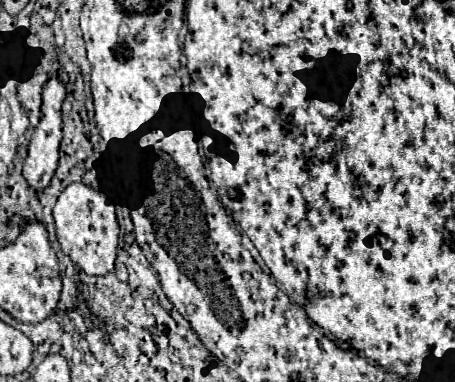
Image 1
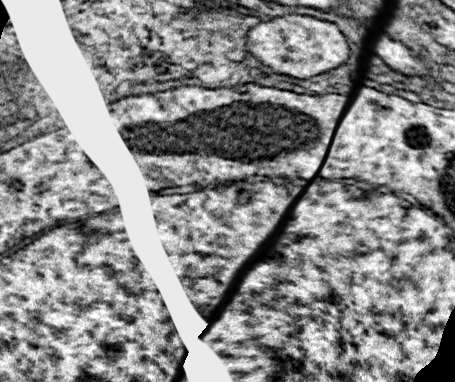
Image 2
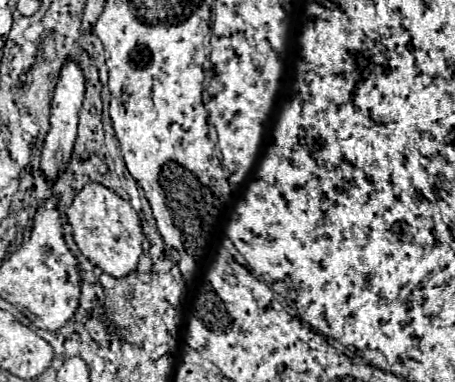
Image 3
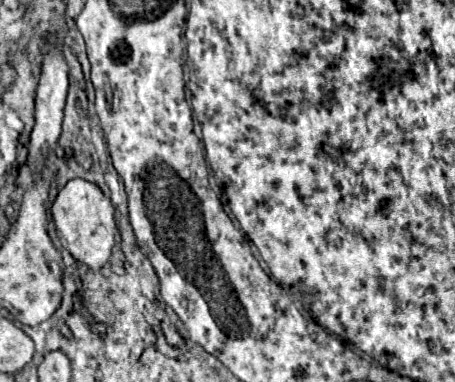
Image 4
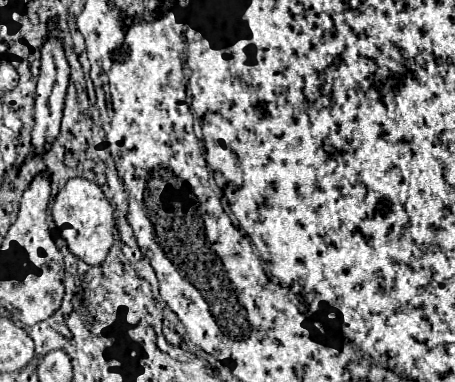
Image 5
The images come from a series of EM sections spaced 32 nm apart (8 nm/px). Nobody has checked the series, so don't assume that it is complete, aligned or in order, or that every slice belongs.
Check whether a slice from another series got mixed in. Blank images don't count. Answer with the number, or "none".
none

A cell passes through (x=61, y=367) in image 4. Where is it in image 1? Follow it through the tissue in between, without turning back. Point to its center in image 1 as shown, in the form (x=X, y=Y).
(x=53, y=378)

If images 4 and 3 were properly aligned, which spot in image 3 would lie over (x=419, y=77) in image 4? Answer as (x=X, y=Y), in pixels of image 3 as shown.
(x=395, y=71)

